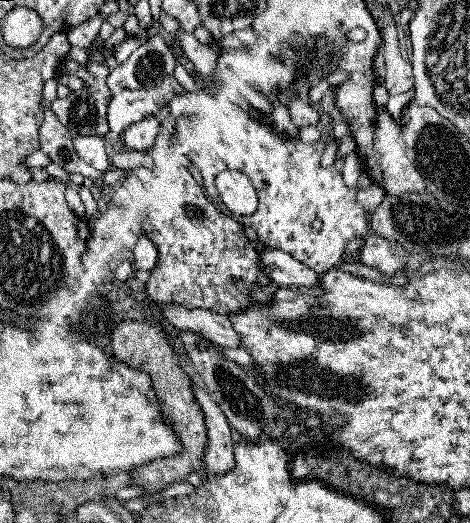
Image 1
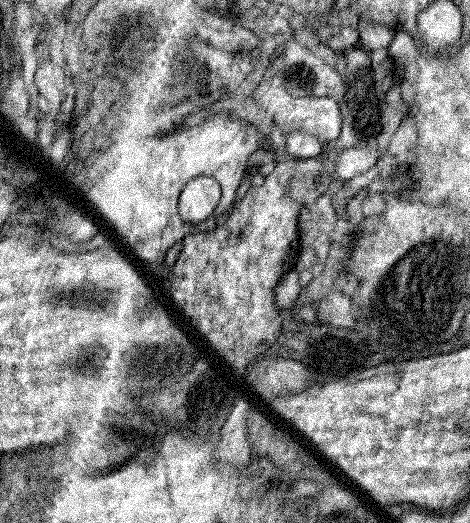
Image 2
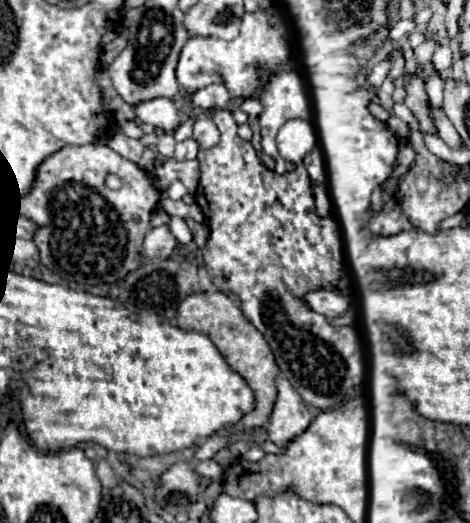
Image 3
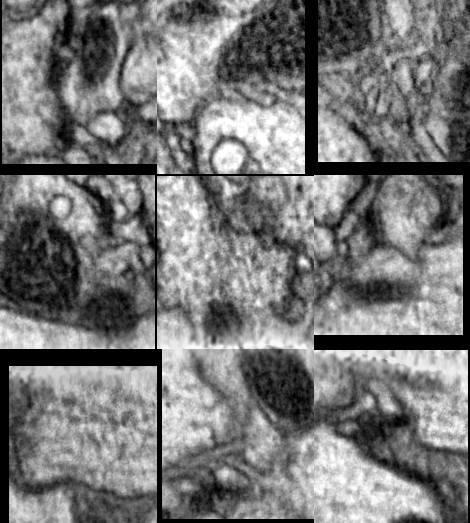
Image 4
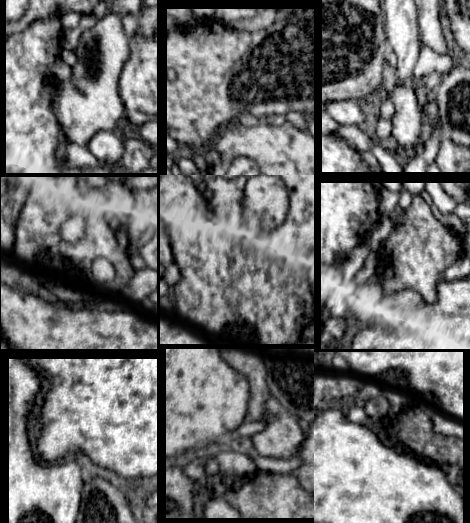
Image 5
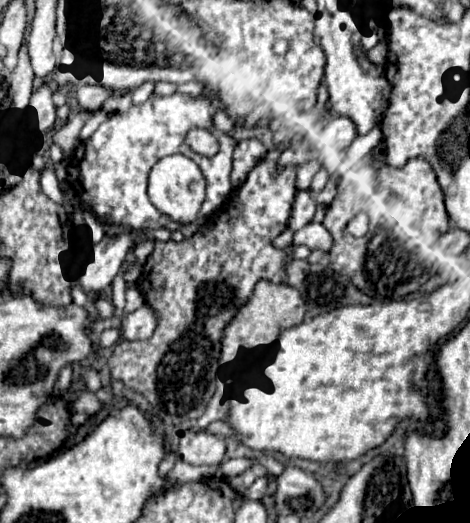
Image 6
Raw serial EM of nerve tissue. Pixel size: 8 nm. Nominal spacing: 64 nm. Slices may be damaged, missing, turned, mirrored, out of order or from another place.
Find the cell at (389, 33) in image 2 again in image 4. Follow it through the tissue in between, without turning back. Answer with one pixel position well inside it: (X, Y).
(77, 0)

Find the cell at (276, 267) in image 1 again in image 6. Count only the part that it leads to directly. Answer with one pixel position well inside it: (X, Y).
(102, 265)

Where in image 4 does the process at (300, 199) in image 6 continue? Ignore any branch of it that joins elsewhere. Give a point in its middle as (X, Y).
(134, 230)

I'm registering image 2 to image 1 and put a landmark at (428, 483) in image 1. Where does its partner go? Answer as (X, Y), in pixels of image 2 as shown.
(21, 453)

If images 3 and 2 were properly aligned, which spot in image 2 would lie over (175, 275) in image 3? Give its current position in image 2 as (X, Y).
(309, 339)

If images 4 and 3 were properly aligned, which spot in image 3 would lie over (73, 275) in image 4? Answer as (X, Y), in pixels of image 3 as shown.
(124, 253)

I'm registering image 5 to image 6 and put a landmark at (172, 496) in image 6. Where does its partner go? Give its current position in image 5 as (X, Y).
(313, 494)

